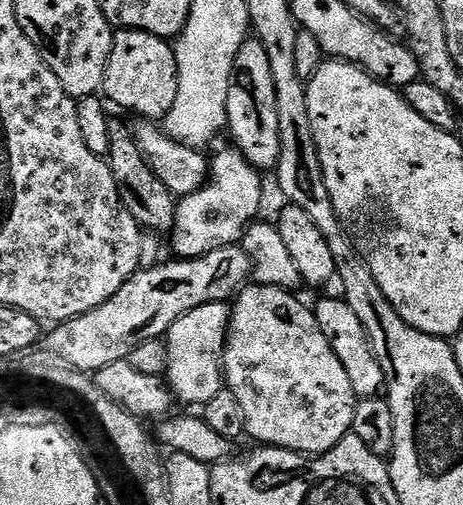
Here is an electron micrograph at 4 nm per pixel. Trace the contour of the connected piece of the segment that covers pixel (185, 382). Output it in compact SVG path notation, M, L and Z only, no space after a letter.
M229 303L205 304L188 310L166 331L164 337L168 350L165 381L179 401L204 406L208 398L220 394L224 386L222 351L226 349L226 334L230 330Z

